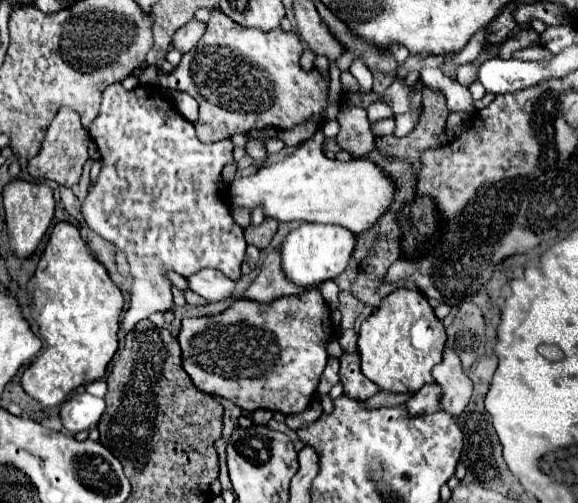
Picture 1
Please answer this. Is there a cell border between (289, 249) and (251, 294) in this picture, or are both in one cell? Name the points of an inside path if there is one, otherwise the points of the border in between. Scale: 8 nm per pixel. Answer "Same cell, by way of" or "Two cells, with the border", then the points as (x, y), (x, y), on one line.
Two cells, with the border (278, 249), (280, 253), (281, 267), (284, 271), (285, 279), (288, 279), (292, 284), (297, 285), (298, 288), (303, 288), (305, 291)

